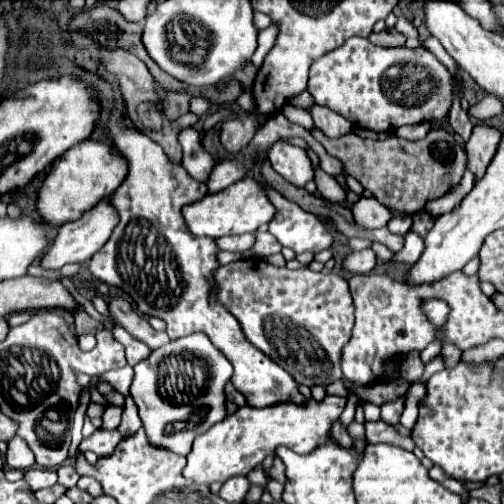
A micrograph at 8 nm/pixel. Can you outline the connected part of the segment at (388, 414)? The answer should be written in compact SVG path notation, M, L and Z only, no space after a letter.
M397 398L393 402L381 404L381 420L387 424L399 424L399 416L403 412L403 406L405 406L405 398Z

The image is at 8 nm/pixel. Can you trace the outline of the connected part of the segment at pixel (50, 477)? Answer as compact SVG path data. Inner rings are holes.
M29 468L25 472L25 482L31 486L31 490L43 490L57 482L57 472L51 468Z

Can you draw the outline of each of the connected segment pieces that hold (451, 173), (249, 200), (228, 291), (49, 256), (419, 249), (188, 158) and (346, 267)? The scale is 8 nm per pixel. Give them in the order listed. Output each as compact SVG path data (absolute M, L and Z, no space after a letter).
M433 126L425 138L415 142L397 136L389 136L385 140L367 140L355 136L353 132L341 138L327 138L317 128L311 134L331 156L343 162L343 172L347 176L359 180L361 186L373 192L373 196L385 206L403 214L415 214L417 210L423 210L427 202L449 194L451 188L461 182L467 164L463 146L455 142L453 132L445 126Z
M251 176L231 184L229 188L225 188L217 194L207 194L205 198L183 208L183 218L189 226L189 230L195 236L209 236L209 238L221 238L227 234L257 232L257 228L261 224L269 224L273 216L275 216L275 206L267 198L265 186Z
M243 258L239 262L221 266L215 272L215 282L219 290L219 300L231 310L231 314L241 322L247 340L267 354L275 364L287 370L297 384L305 386L327 386L331 382L343 380L341 372L341 350L351 338L353 330L353 300L349 294L347 280L341 274L311 272L309 268L289 270L277 268L263 258Z
M109 198L101 200L95 208L87 210L77 222L67 222L61 226L55 242L47 250L47 254L41 258L41 268L47 270L59 270L65 264L77 264L77 262L89 262L97 250L105 246L105 242L111 238L111 232L119 224L119 214L111 206Z
M407 232L403 250L393 254L391 262L395 264L415 264L419 260L419 254L423 254L423 246L425 246L425 242L415 232Z
M194 127L183 128L179 134L179 142L183 146L185 170L199 182L207 182L207 174L211 174L215 160L201 145L200 133Z
M373 250L351 252L343 262L343 272L349 274L369 274L377 266L377 254Z

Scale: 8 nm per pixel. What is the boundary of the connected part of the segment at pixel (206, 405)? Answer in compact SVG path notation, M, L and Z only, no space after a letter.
M199 332L185 336L185 338L179 338L179 340L173 340L157 350L153 350L149 358L139 362L135 366L131 396L137 404L145 434L153 442L153 446L187 456L191 452L191 444L193 444L195 436L207 432L213 424L217 424L219 420L223 420L227 416L223 388L229 382L231 374L233 374L231 362L211 344L211 340L205 334L199 334Z

